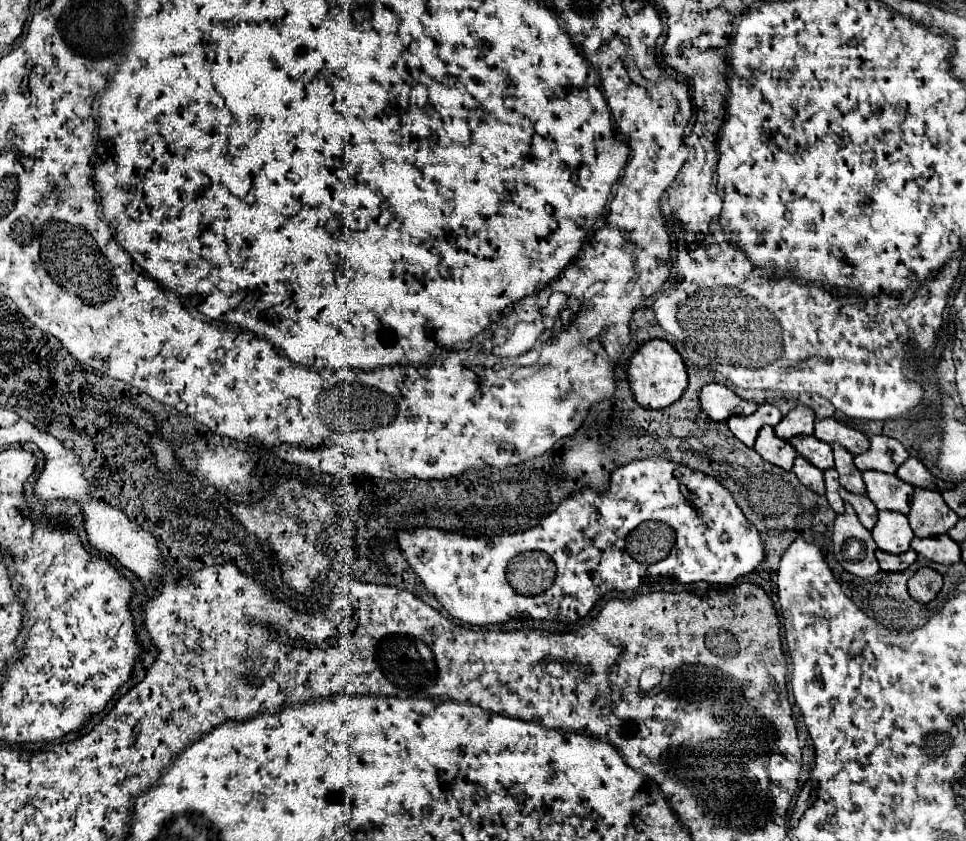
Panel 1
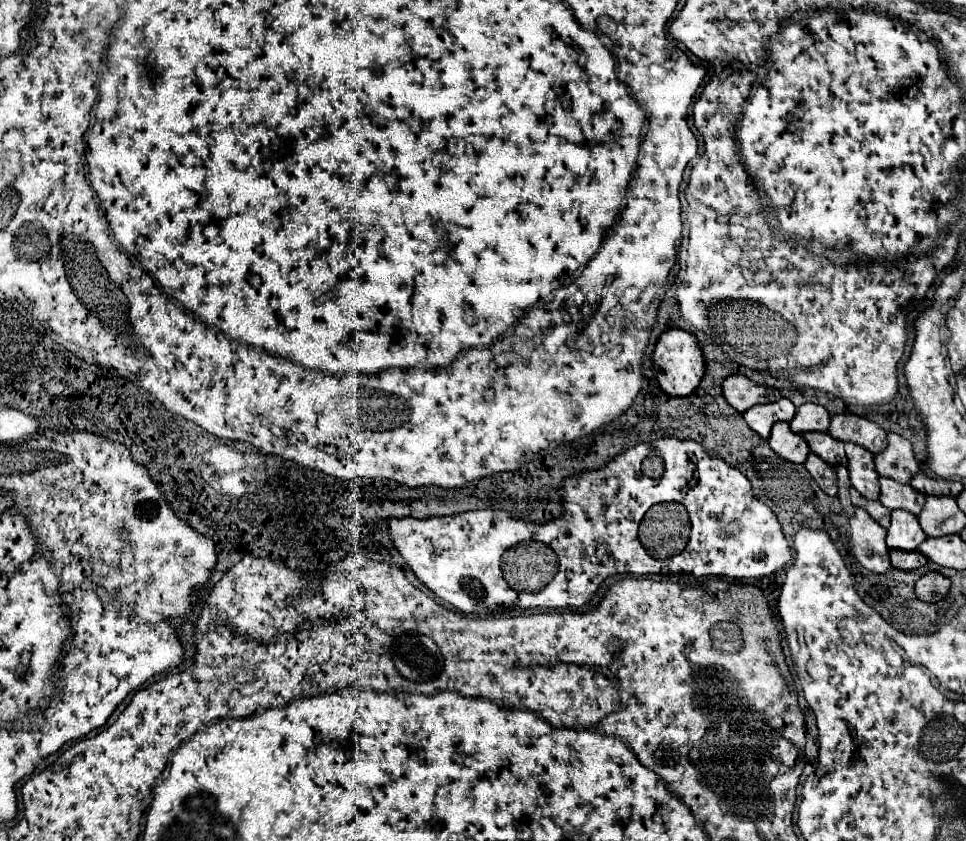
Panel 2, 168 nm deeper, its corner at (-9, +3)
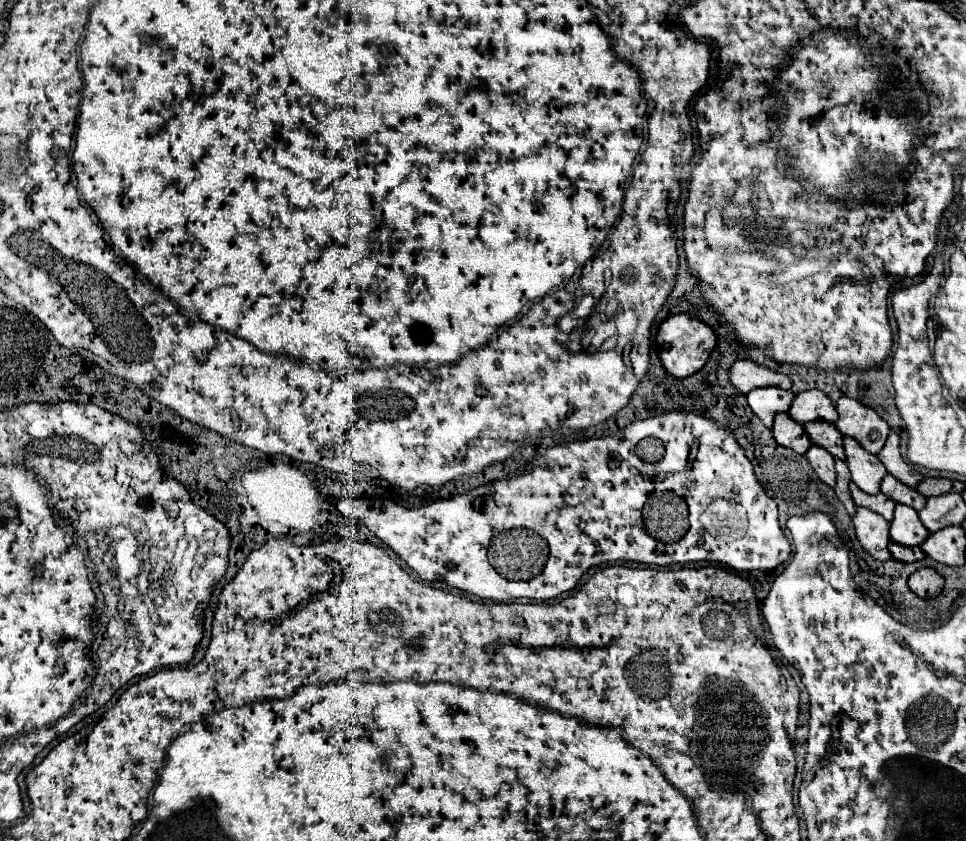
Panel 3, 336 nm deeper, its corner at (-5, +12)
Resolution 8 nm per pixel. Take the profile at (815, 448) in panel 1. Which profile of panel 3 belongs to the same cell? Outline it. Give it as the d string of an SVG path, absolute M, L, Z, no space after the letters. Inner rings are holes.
M807 422L807 424L803 424L803 428L805 428L805 432L813 444L825 448L835 458L845 460L843 434L833 424L829 424L829 422Z

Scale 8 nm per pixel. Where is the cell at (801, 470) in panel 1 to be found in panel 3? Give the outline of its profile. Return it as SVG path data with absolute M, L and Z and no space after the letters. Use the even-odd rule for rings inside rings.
M815 444L807 450L805 456L807 456L809 464L813 466L815 474L817 474L823 482L827 482L827 484L833 488L833 486L835 486L835 466L833 466L833 456L831 456L827 450L823 450L823 448L815 446Z

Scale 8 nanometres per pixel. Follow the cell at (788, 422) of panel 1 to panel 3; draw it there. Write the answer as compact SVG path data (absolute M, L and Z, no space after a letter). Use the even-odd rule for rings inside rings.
M807 390L795 396L789 416L799 422L815 422L815 420L825 420L825 422L835 422L837 420L837 410L831 404L831 400L819 392L819 390Z

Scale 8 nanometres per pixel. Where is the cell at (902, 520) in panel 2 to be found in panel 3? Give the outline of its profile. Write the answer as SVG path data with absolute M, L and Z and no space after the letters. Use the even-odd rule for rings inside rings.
M905 504L895 506L895 518L891 522L891 540L903 546L919 546L929 530L921 524L917 512Z

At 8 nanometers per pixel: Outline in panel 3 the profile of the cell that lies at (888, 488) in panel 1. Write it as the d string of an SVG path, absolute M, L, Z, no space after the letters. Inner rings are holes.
M887 474L887 476L883 478L883 482L881 482L881 492L883 492L887 498L895 500L897 504L905 504L905 506L911 506L911 508L915 508L915 510L921 510L921 508L925 506L925 500L927 500L927 498L921 496L915 488L905 486L903 482L895 480L895 476L891 476L891 474Z

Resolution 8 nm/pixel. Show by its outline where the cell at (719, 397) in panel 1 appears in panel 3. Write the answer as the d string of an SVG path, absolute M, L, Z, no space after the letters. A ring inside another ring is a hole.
M737 360L729 370L729 380L741 394L749 394L755 388L767 388L767 386L785 390L791 388L791 380L785 374L773 372L767 366L755 364L751 360Z

